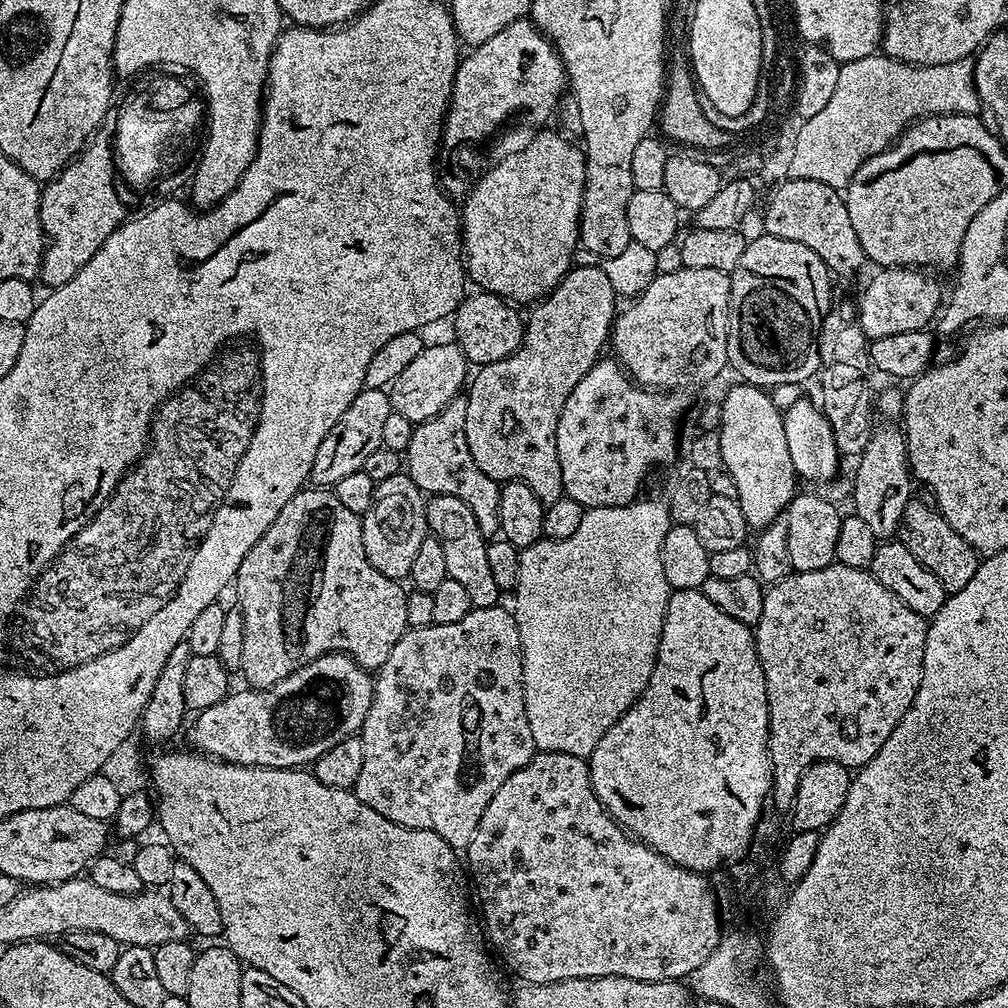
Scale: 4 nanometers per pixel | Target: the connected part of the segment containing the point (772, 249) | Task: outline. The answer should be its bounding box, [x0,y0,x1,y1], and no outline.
[728,234,833,390]

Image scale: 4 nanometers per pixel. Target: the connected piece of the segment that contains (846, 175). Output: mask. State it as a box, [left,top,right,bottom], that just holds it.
[789,54,982,189]

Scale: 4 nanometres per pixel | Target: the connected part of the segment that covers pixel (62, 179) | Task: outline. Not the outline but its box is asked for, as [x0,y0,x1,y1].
[39,130,126,289]

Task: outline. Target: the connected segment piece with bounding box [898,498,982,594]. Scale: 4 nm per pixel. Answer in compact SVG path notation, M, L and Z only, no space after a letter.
M914 498L908 503L902 514L898 539L901 544L906 546L906 550L910 550L910 554L914 554L914 558L918 558L918 562L922 562L922 566L926 566L926 570L930 570L930 574L934 574L934 578L938 578L938 582L942 582L945 593L951 594L962 590L962 586L966 586L966 582L970 582L970 578L974 578L982 556L981 553L973 550L970 542L966 542L966 538L962 538L956 533L954 526L950 526L950 522L946 522L946 518L939 510L931 503L928 504L923 504L920 498Z

